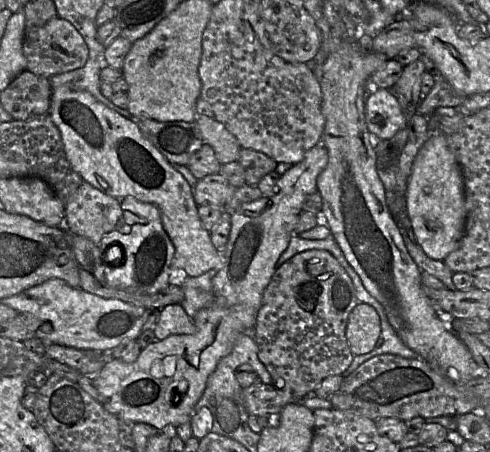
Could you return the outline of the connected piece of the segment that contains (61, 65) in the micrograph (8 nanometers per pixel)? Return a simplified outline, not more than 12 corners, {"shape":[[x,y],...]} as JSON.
{"shape":[[56,16],[29,28],[26,70],[45,78],[83,67],[83,36]]}

